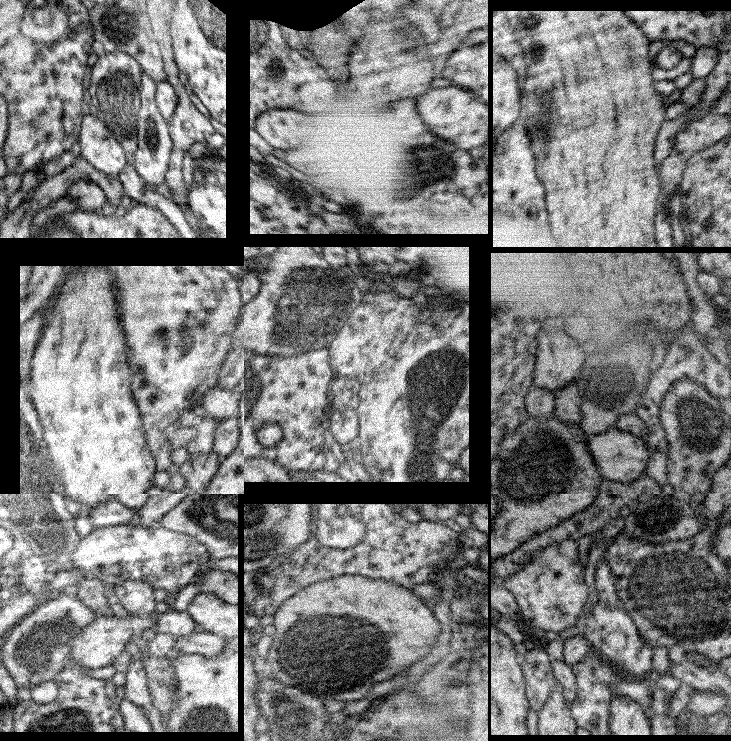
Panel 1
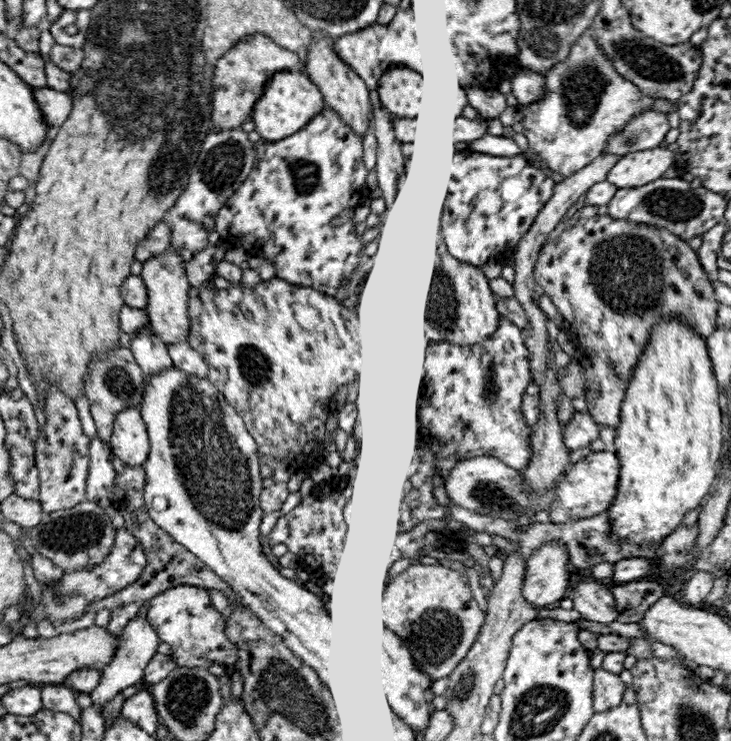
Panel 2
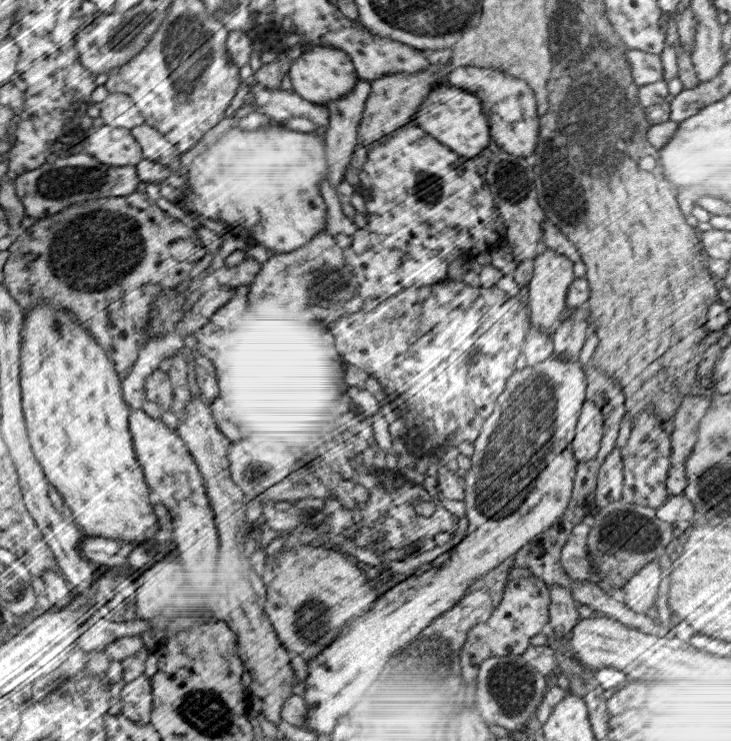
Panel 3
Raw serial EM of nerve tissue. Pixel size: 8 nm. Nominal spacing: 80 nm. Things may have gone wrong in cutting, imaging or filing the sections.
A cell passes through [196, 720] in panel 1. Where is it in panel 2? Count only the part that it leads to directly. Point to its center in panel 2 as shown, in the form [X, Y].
[546, 698]

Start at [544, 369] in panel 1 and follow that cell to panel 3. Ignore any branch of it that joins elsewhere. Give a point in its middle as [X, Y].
[545, 294]

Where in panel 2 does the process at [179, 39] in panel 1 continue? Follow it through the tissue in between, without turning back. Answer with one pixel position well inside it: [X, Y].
[465, 32]

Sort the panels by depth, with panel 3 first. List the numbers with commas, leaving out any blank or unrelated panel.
3, 2, 1

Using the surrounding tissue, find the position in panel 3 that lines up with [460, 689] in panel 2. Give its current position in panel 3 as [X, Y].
[286, 683]

